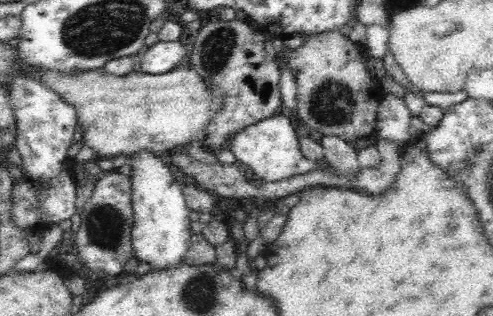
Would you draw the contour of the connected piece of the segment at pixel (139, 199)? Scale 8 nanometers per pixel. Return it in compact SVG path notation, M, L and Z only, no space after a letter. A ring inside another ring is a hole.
M143 149L130 158L129 164L133 168L130 176L132 181L132 209L134 214L132 229L133 257L144 260L151 266L151 271L166 269L184 262L185 253L191 247L192 231L189 223L189 207L183 196L182 183L169 164L169 152L153 153Z

